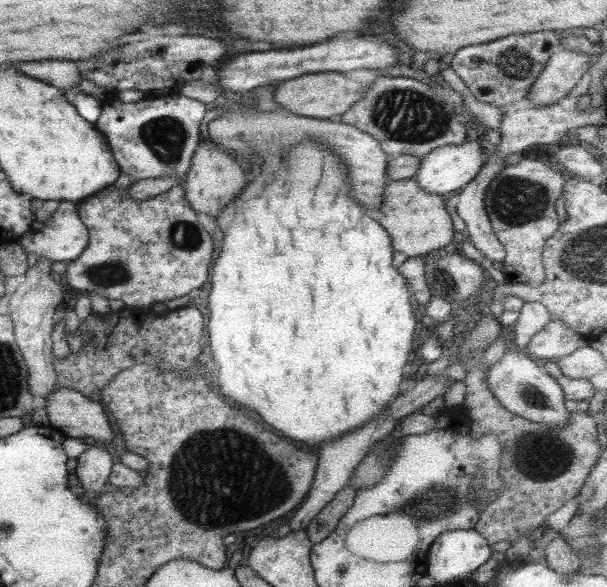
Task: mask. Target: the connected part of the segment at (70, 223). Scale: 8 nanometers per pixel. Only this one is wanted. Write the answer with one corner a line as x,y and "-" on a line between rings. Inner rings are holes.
59,201
50,218
42,222
41,230
30,230
20,235
16,243
26,254
36,254
50,260
50,262
71,261
80,256
80,252
88,245
89,239
88,231
78,218
74,207
76,207
76,204
72,202

